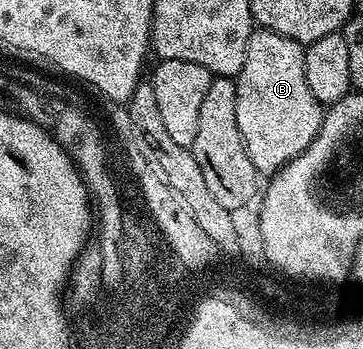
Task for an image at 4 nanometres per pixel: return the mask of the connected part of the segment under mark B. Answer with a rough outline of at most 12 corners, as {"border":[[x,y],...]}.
{"border":[[253,29],[238,132],[271,176],[318,136],[304,46]]}

